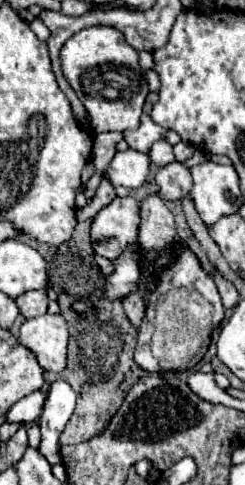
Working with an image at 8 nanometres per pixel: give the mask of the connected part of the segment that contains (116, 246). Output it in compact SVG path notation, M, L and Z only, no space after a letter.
M130 196L114 198L92 220L92 248L114 260L138 238L138 202Z

